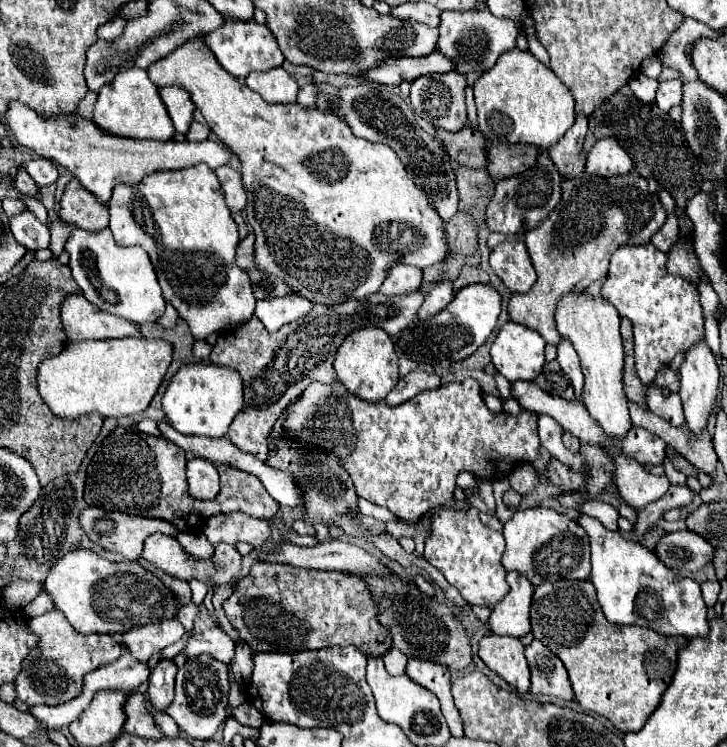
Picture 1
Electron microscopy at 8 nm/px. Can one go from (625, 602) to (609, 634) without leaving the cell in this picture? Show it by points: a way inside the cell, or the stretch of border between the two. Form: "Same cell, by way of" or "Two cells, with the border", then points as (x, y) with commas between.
Two cells, with the border (589, 580), (596, 588), (598, 603), (610, 623), (619, 626), (637, 625), (653, 629), (662, 635), (670, 637), (682, 636), (688, 640)

